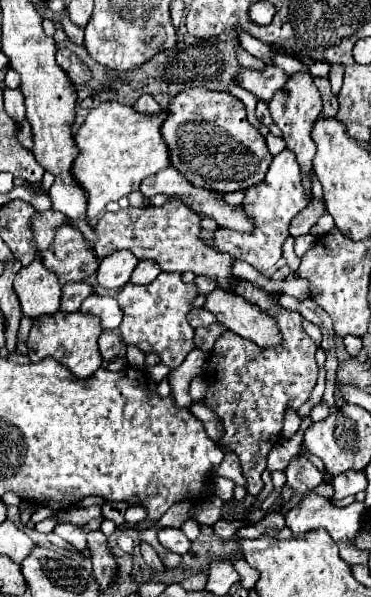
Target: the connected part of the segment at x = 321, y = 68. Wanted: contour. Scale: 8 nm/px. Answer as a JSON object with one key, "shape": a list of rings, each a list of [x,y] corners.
{"shape":[[[299,57],[299,61],[301,61],[303,65],[307,65],[307,69],[311,71],[313,77],[327,77],[327,73],[329,73],[329,63],[313,61],[313,59],[305,59],[305,57]]]}

